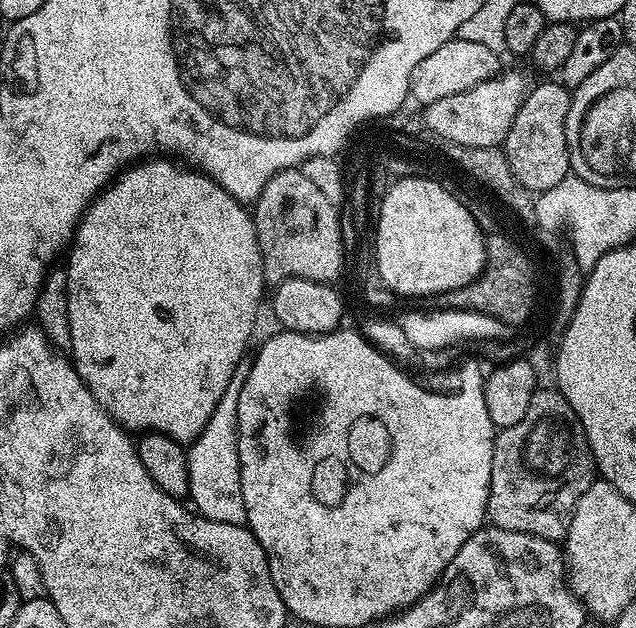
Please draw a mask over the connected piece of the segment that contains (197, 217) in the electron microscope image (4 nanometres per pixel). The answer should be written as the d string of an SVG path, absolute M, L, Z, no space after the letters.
M150 157L125 168L87 207L74 230L73 240L68 248L70 260L64 263L67 275L68 323L71 325L68 355L92 397L96 397L98 404L127 432L167 435L178 443L190 445L212 417L212 411L223 396L236 365L248 354L249 347L246 346L250 343L250 334L253 333L254 322L258 319L264 276L262 254L251 212L232 198L215 179L186 165L177 167L169 161L174 162L166 157Z

